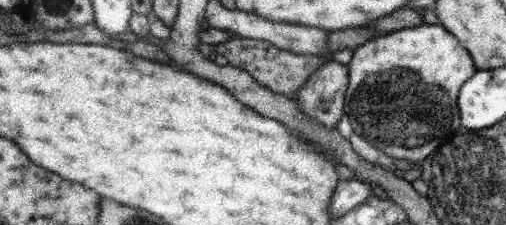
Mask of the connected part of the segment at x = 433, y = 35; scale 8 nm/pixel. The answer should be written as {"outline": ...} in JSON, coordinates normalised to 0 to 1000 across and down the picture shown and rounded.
{"outline":[[[832,102],[745,160],[698,218],[688,298],[682,511],[696,587],[775,707],[822,724],[844,702],[907,564],[903,404],[939,324],[933,249],[907,178],[866,107]]]}

